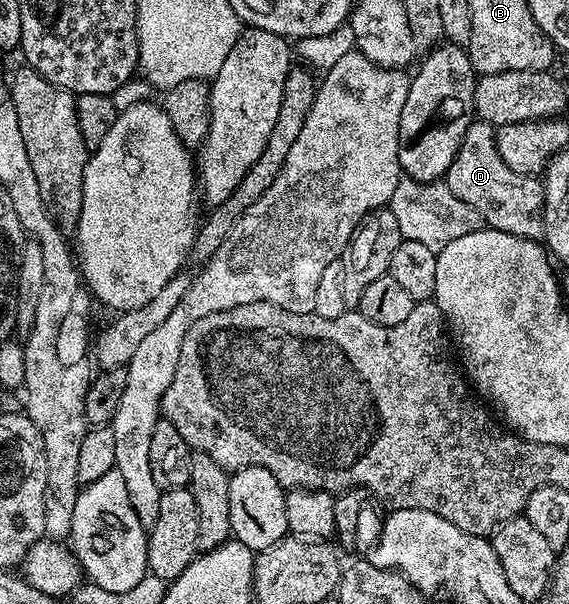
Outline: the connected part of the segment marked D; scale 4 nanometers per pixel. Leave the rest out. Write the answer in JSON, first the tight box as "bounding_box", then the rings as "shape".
{"bounding_box":[447,120,543,238],"shape":[[[472,120],[447,172],[447,187],[457,198],[475,207],[490,228],[518,237],[542,238],[543,182],[538,176],[517,175],[505,164],[495,146],[495,130],[496,126],[487,121]]]}

